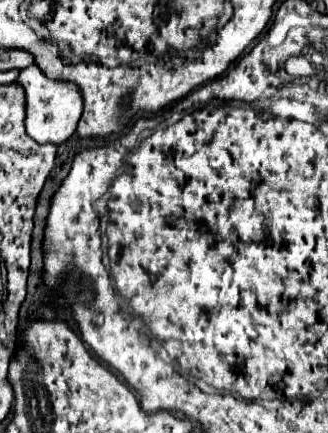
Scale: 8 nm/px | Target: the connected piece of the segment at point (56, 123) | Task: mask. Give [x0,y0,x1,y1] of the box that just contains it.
[17,64,83,144]

